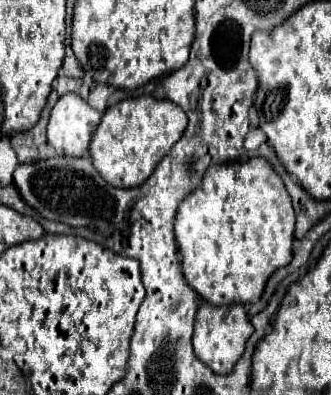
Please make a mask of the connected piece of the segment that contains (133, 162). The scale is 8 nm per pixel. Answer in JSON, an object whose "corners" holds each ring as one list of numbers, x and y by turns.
{"corners":[[139,96,121,100,105,110,101,124,93,132,89,144,93,166,101,174,101,178,111,186,135,188,151,176,161,158,183,136,185,128,187,128,185,112,181,110,181,106,173,104,167,98,157,100,153,96]]}

